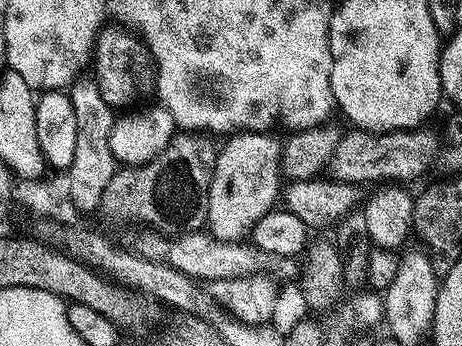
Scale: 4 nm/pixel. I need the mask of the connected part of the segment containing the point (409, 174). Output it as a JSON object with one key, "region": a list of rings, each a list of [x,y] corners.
{"region":[[[362,130],[344,131],[337,142],[337,150],[327,163],[326,171],[330,179],[340,184],[375,184],[381,182],[407,182],[415,180],[426,168],[432,167],[437,151],[437,136],[433,131],[408,130],[406,132],[364,132]]]}

